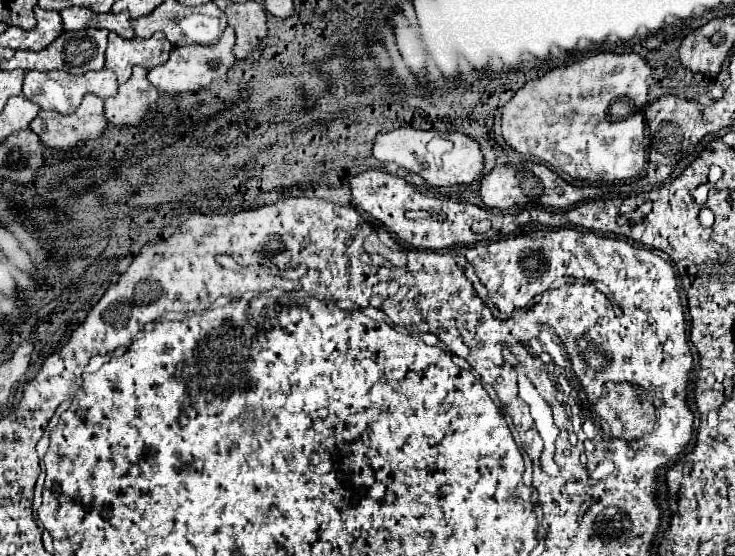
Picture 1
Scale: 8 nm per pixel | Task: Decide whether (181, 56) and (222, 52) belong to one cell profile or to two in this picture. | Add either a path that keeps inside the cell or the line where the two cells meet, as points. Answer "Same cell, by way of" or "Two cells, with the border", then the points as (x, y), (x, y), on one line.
Same cell, by way of (201, 52)

